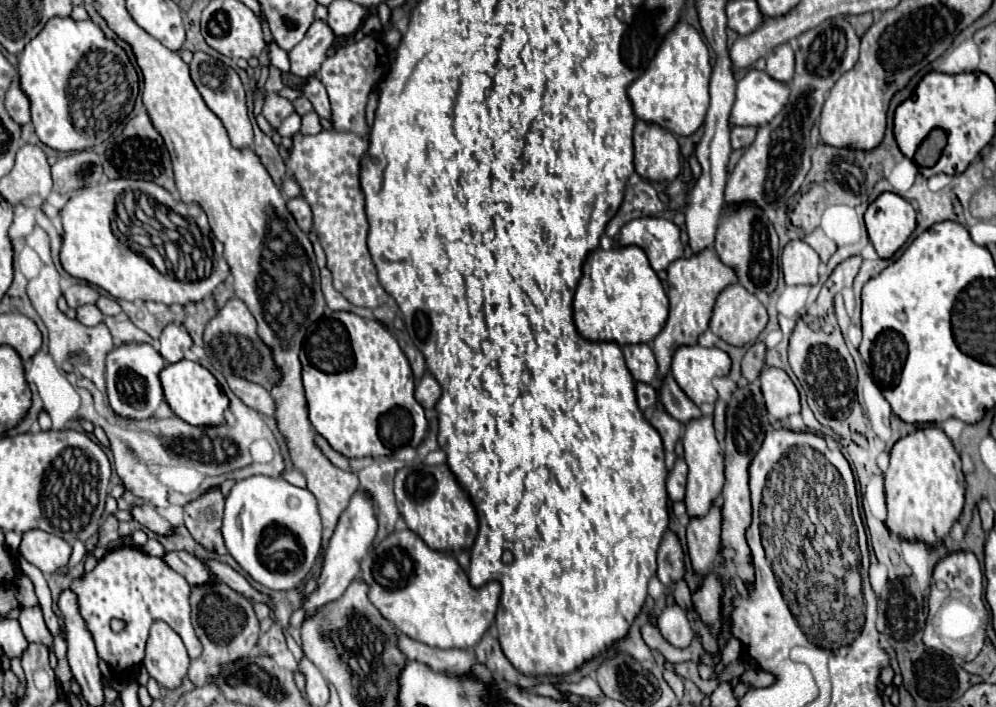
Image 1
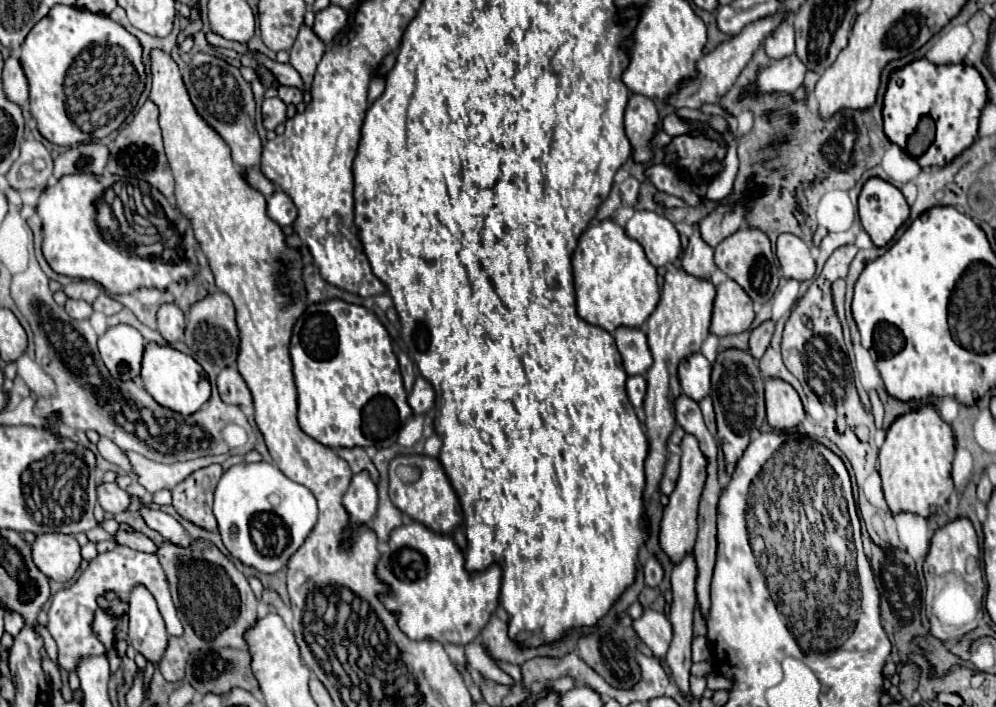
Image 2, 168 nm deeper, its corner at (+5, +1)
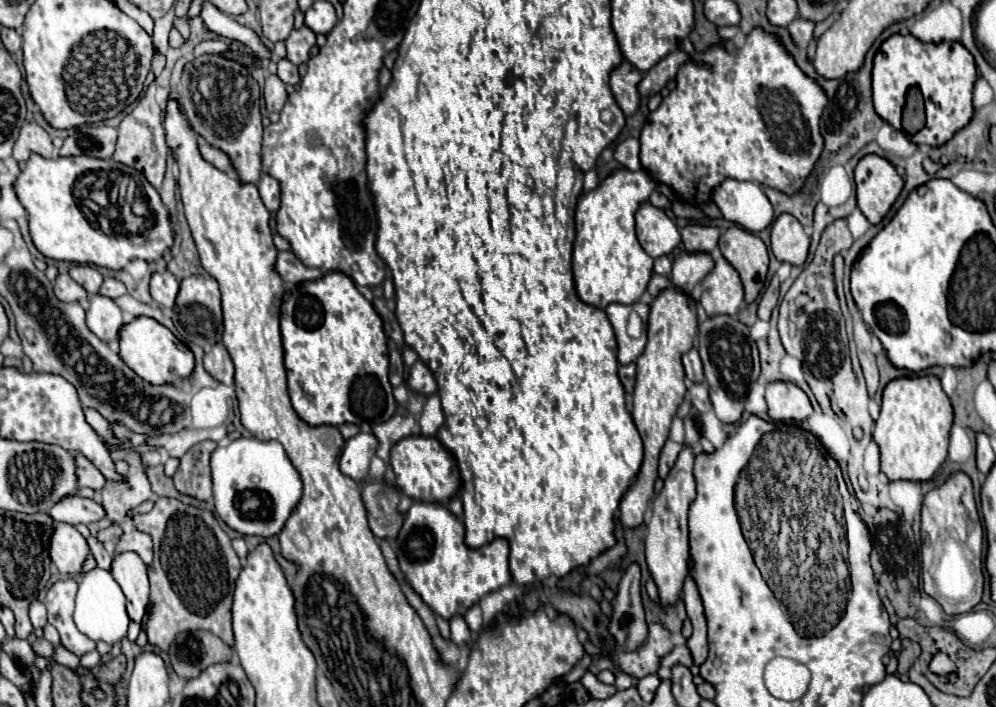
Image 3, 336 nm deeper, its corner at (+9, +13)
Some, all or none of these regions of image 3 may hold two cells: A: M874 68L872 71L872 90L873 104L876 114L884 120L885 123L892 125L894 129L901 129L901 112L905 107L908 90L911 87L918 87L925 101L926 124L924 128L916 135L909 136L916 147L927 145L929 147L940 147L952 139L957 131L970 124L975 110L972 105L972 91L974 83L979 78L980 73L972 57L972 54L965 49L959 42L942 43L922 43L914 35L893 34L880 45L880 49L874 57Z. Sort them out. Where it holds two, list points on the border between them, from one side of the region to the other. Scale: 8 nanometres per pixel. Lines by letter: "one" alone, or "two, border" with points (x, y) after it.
A: one

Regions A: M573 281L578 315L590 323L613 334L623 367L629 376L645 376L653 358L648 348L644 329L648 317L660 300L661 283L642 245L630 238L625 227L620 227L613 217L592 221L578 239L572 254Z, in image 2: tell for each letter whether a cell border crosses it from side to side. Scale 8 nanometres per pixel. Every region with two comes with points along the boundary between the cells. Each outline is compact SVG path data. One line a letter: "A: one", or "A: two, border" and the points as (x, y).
A: two, border (643, 327), (620, 325), (613, 333)

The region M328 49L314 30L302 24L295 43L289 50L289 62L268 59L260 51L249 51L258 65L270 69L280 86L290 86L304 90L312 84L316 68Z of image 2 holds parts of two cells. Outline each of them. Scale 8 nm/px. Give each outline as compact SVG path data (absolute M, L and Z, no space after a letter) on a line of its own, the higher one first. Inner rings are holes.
M302 24L295 43L289 50L289 63L298 71L305 88L312 84L316 68L328 49L314 30Z
M260 51L249 52L258 65L263 65L266 69L270 69L280 86L290 86L301 90L306 89L304 82L302 82L302 79L300 78L300 74L289 62L279 63L277 60L273 61L272 59L268 59L268 57Z

